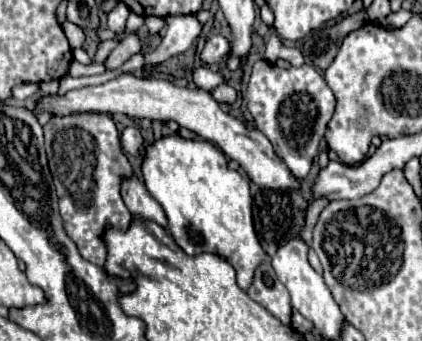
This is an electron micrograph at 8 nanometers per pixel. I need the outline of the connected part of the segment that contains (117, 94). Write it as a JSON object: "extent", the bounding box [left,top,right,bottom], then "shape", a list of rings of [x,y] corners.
{"extent":[38,73,302,189],"shape":[[[124,73],[104,85],[98,87],[82,87],[68,91],[64,97],[50,95],[38,101],[38,111],[50,111],[52,115],[72,115],[72,113],[124,113],[128,117],[144,117],[150,121],[176,121],[180,127],[186,127],[200,135],[202,139],[220,147],[220,151],[236,161],[252,183],[264,189],[300,189],[302,181],[290,173],[284,161],[274,153],[272,143],[264,133],[258,129],[246,127],[246,123],[226,111],[214,101],[208,91],[202,89],[188,89],[176,87],[164,79],[148,79],[148,77],[134,77],[132,73]]]}

